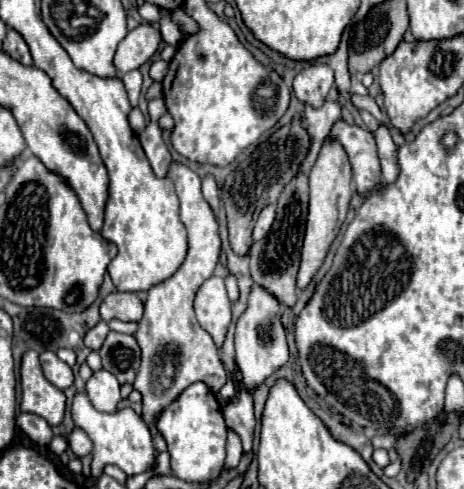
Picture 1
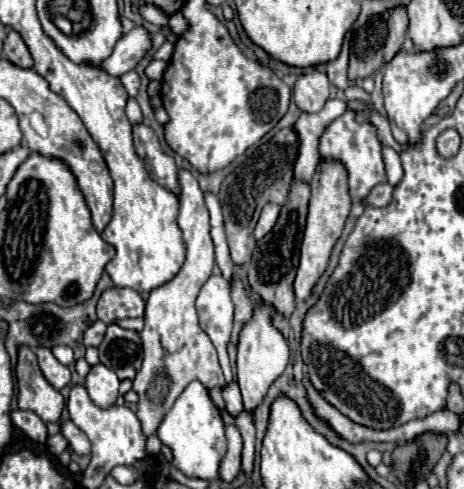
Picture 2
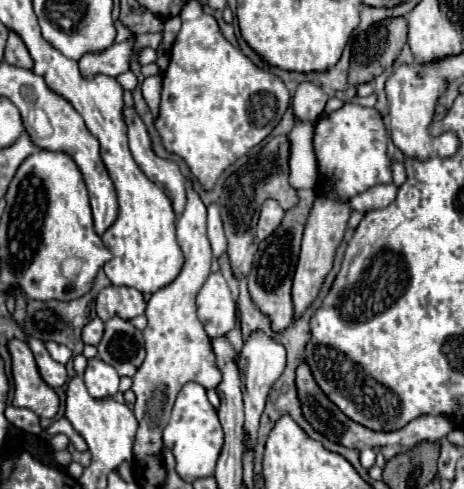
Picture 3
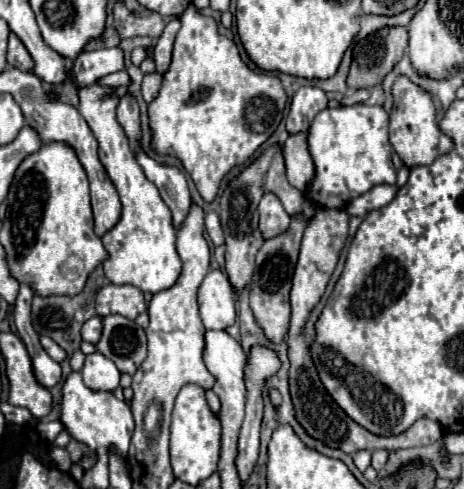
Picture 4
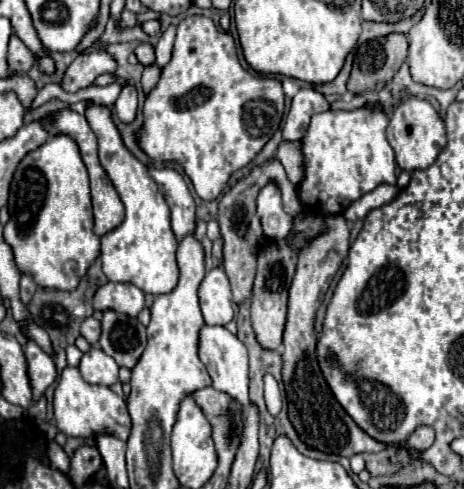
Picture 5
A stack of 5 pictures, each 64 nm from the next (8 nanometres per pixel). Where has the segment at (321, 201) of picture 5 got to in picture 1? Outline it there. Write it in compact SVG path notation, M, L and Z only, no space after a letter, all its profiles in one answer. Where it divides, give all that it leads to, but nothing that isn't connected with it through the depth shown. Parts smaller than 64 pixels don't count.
M338 120L332 126L330 136L338 138L350 156L356 192L366 194L376 188L380 184L380 160L374 136L354 124L346 124L344 120Z

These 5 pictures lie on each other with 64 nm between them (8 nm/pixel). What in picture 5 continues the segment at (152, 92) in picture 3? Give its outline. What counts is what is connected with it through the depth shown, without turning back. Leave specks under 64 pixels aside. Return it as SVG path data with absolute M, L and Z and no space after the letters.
M148 66L144 68L144 74L142 74L142 88L144 88L144 94L148 94L160 80L160 68L158 66Z

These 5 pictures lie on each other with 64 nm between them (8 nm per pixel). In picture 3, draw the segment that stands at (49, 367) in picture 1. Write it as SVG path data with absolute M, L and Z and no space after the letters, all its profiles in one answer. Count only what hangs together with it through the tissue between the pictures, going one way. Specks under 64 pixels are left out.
M28 340L32 352L34 352L34 358L36 358L36 364L38 364L38 370L40 370L40 376L44 378L44 382L52 388L58 388L62 386L66 380L68 380L68 374L66 374L66 366L56 362L44 344L40 344L40 340Z

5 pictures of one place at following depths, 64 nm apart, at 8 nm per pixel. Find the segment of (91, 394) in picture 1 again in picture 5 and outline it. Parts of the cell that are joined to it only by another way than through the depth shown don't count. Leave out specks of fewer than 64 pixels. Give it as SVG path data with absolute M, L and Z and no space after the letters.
M94 346L90 352L86 352L82 356L80 372L82 372L82 378L88 384L114 386L118 382L118 364L116 364L116 360L112 360L108 354L100 352L98 346Z

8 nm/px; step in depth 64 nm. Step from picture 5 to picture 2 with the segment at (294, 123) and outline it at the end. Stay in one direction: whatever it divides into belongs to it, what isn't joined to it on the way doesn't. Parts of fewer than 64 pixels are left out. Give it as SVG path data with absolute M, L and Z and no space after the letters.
M312 70L308 74L302 74L296 80L296 86L292 90L294 102L304 112L318 112L330 94L330 80L324 72Z

